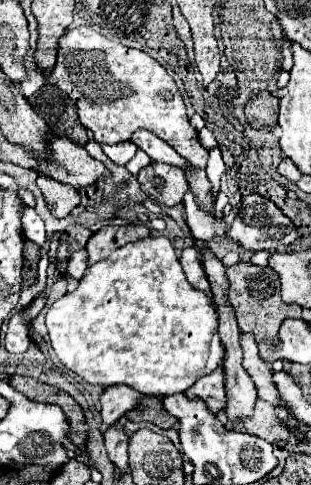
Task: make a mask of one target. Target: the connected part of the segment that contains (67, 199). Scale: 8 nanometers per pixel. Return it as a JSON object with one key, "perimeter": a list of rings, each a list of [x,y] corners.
{"perimeter":[[[39,176],[37,186],[41,188],[47,206],[53,208],[55,218],[65,218],[79,204],[79,192],[73,186],[61,184],[49,176]]]}

